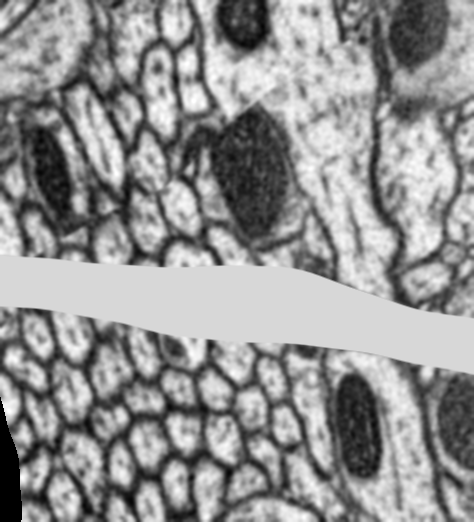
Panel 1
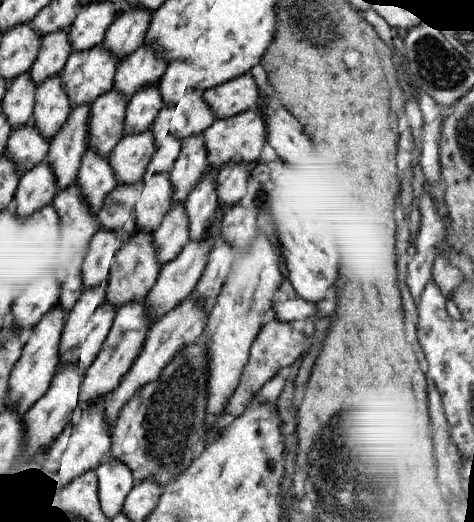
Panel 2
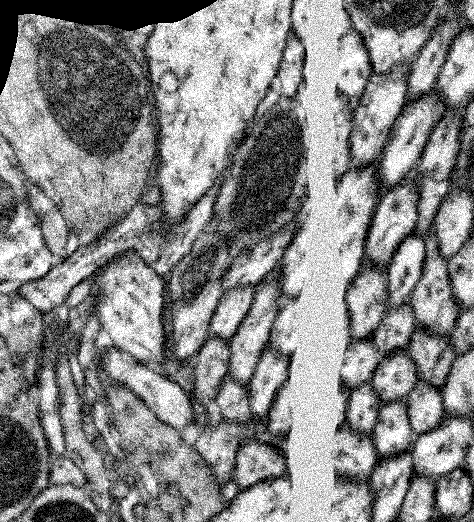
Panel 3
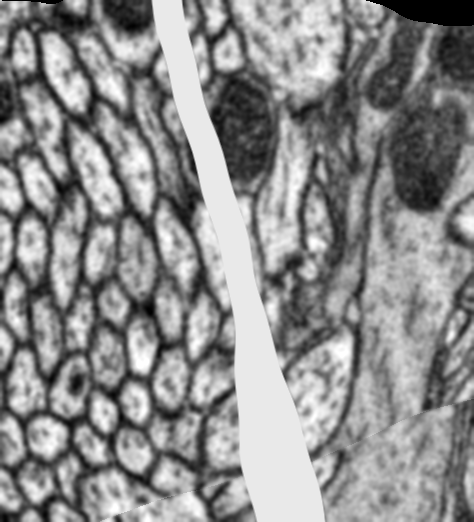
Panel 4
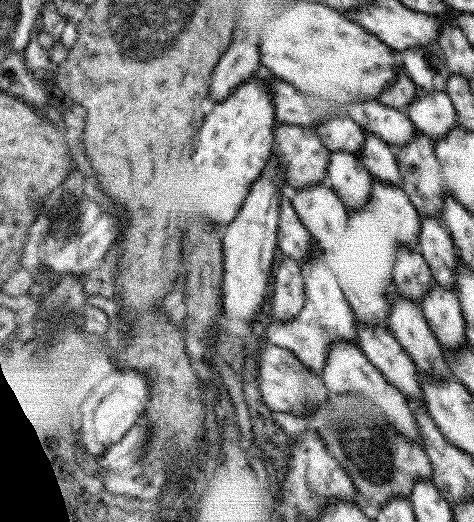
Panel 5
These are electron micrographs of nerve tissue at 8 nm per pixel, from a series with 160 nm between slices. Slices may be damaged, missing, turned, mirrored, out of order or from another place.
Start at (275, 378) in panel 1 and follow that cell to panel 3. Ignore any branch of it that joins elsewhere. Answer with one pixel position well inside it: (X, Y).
(236, 302)

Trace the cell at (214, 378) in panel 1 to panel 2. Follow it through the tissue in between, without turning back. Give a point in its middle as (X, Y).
(169, 239)

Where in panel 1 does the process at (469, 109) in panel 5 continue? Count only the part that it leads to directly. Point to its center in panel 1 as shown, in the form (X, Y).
(63, 494)

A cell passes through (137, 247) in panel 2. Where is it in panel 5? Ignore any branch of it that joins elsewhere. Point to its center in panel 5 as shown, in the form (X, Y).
(407, 323)

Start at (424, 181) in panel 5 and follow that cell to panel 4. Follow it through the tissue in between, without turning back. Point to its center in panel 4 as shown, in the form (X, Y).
(67, 396)

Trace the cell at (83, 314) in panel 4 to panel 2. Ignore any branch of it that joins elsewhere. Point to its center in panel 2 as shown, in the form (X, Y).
(95, 179)

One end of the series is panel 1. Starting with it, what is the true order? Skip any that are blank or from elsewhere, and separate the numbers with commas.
1, 3, 2, 4, 5

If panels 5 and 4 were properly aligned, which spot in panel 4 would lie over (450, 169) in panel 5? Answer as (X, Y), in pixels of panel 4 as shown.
(37, 353)

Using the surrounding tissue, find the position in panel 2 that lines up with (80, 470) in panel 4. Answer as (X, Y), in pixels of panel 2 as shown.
(113, 70)

